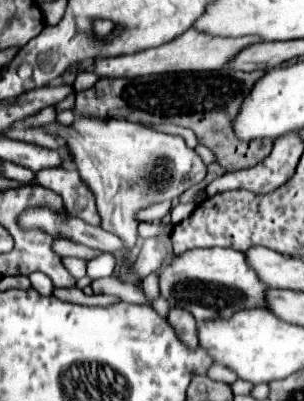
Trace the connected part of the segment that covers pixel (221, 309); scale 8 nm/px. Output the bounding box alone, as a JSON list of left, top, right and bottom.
[159,248,269,322]

